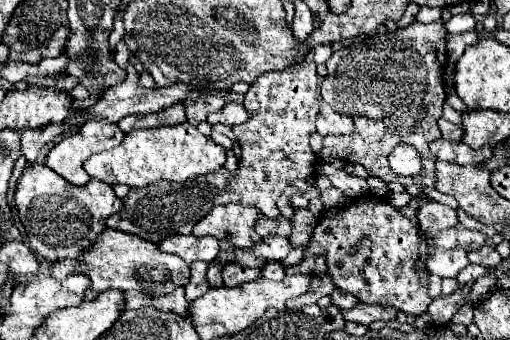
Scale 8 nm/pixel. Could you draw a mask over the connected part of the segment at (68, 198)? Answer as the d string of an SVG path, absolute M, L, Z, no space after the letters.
M30 165L24 169L16 189L16 211L26 229L26 241L34 253L54 263L60 259L76 259L96 237L106 229L104 219L118 213L122 201L114 195L110 185L90 179L82 187L66 183L58 173L46 165Z

